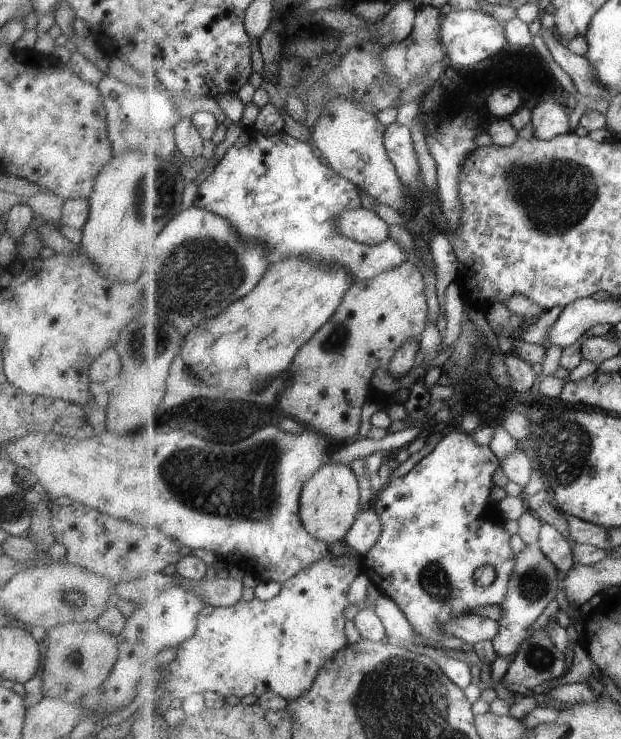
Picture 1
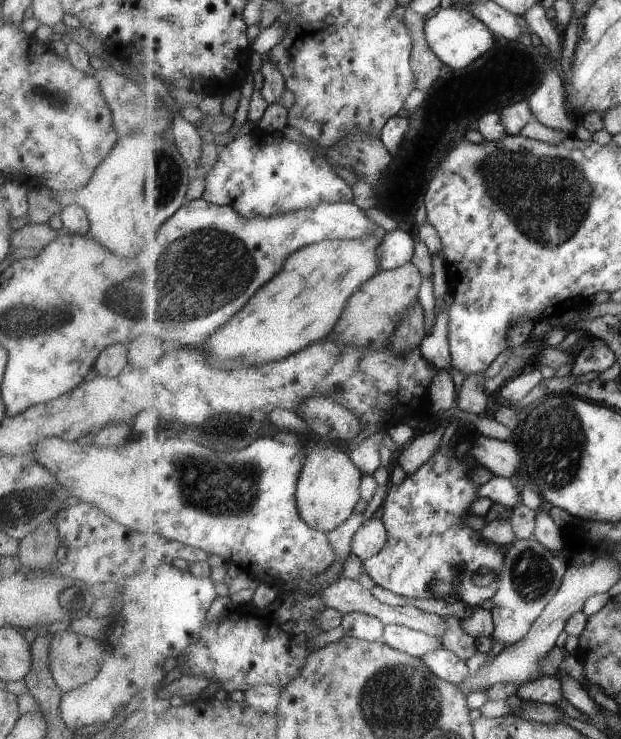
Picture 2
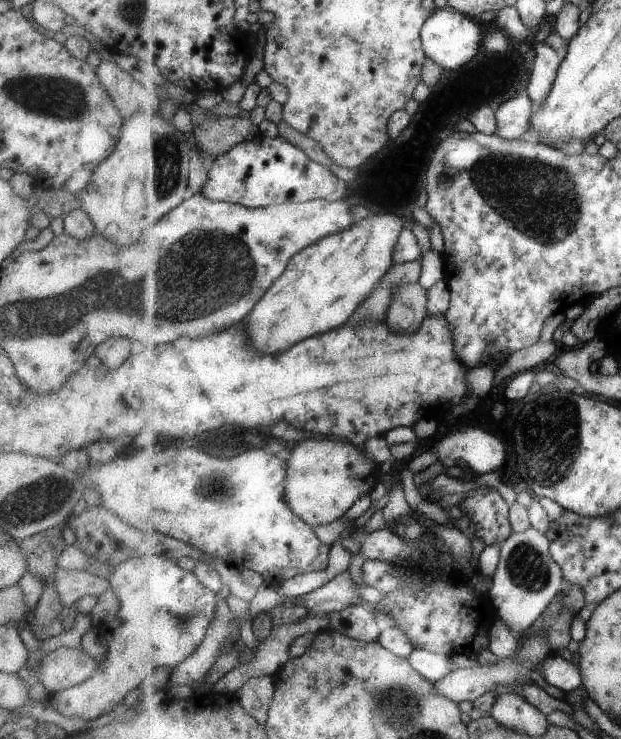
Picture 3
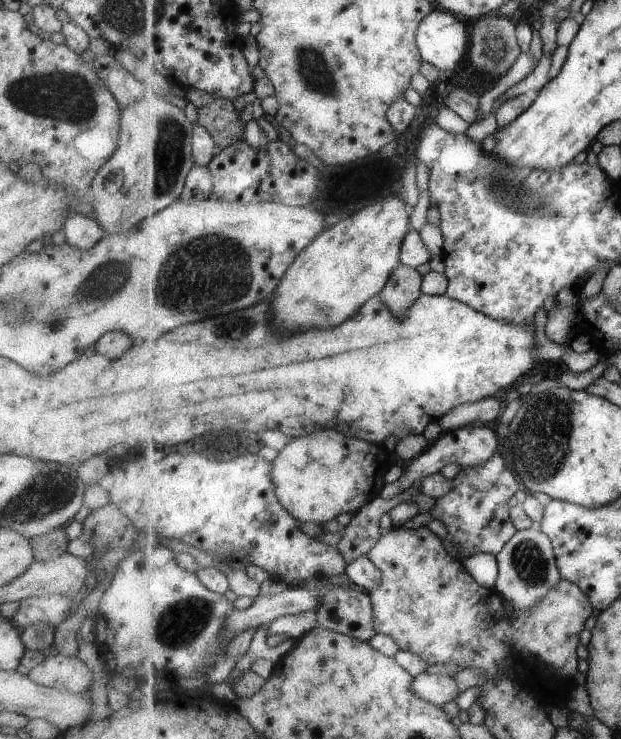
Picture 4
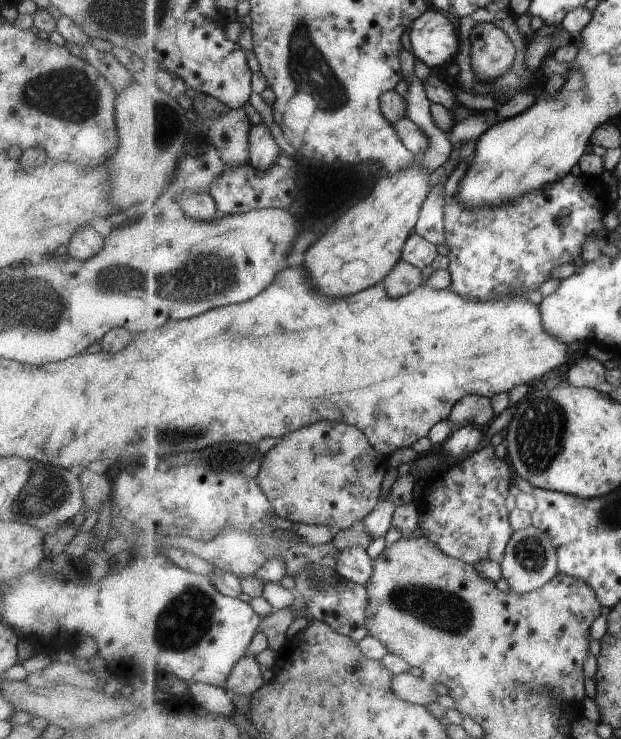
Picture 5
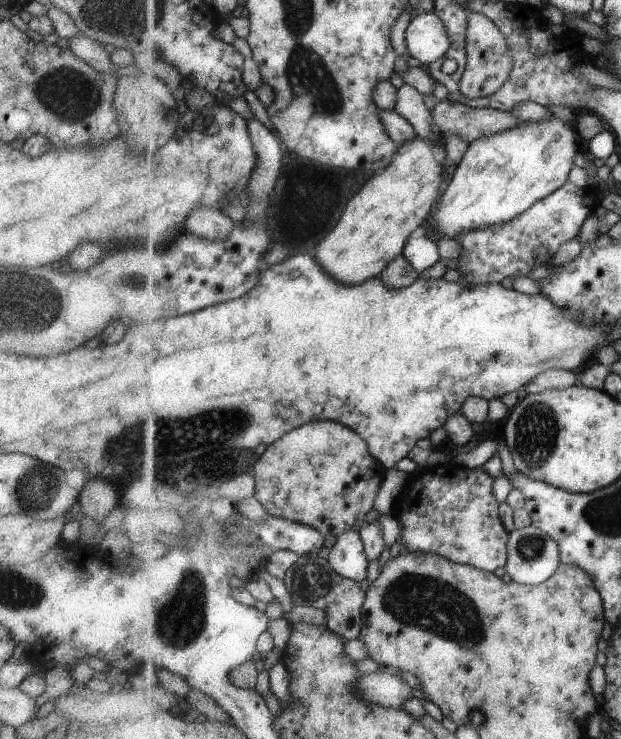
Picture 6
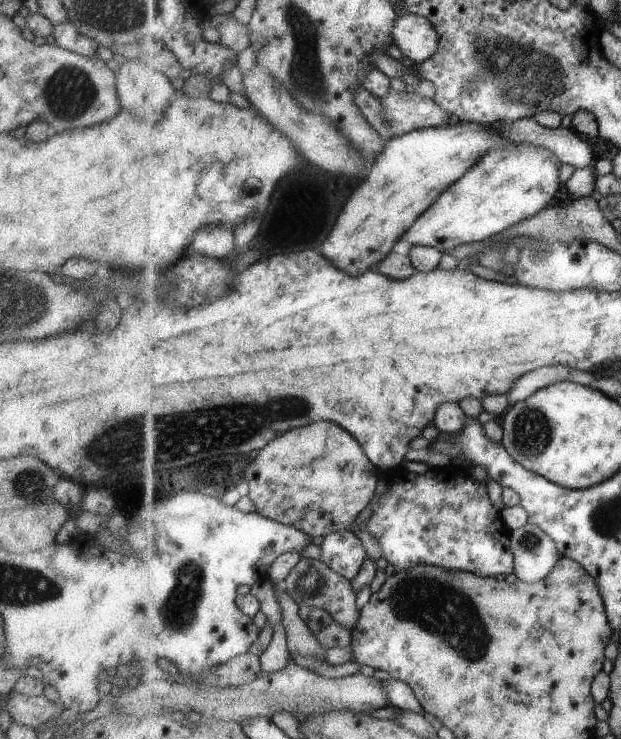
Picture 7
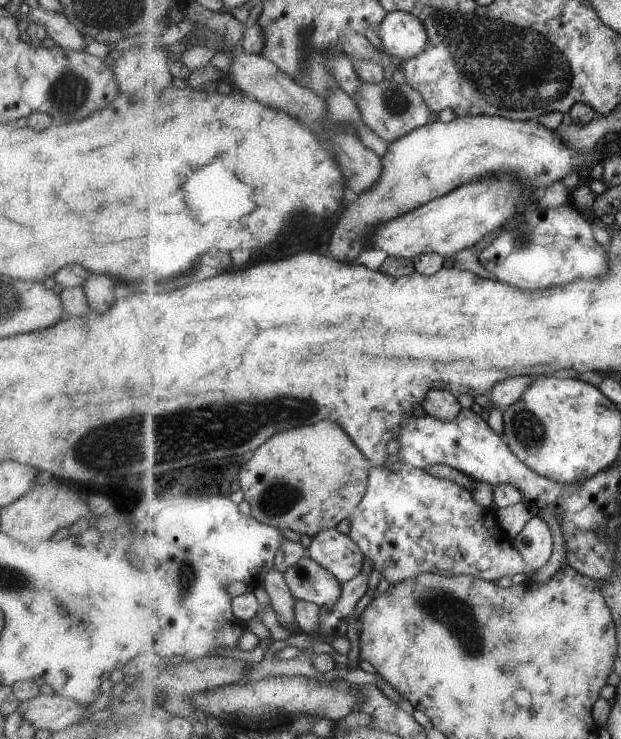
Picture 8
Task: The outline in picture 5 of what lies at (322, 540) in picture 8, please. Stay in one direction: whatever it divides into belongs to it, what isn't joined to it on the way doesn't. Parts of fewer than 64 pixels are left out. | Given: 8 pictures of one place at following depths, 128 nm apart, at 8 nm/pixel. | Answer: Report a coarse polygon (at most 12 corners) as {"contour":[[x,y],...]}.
{"contour":[[366,548],[341,551],[336,571],[367,586],[375,574]]}

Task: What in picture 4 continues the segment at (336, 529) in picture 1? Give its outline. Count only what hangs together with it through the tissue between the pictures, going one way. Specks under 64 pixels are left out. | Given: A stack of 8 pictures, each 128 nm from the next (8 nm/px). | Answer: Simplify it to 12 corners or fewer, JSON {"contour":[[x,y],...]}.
{"contour":[[335,430],[273,462],[281,504],[324,526],[380,496],[391,452]]}

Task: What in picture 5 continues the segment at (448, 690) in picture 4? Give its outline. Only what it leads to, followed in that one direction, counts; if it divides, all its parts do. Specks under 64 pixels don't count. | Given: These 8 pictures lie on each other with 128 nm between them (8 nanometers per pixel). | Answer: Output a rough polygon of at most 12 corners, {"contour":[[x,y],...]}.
{"contour":[[409,673],[391,676],[391,690],[411,704],[439,696],[433,682]]}

